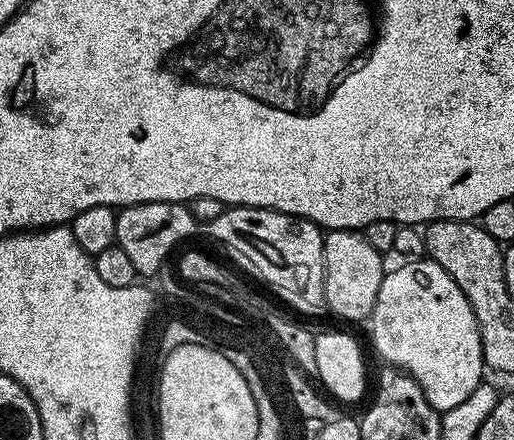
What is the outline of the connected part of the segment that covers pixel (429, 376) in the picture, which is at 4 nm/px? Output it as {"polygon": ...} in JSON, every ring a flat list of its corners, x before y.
{"polygon":[[430,259,407,261,396,269,388,268,381,279,381,291,377,291,377,303,369,318,371,341,384,357,388,366,409,374,425,391,425,399,437,410,452,409,457,403,465,403,469,395,484,380,483,344,479,324,469,307,469,299,453,283,449,271]]}

